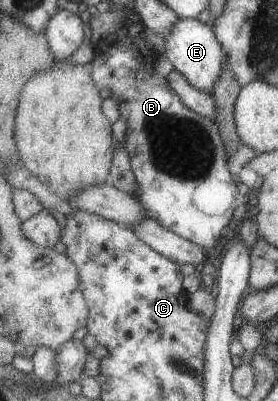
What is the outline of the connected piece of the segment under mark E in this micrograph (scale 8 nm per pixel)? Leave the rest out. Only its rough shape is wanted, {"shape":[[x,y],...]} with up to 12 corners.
{"shape":[[174,23],[164,54],[213,94],[227,54],[211,24]]}

